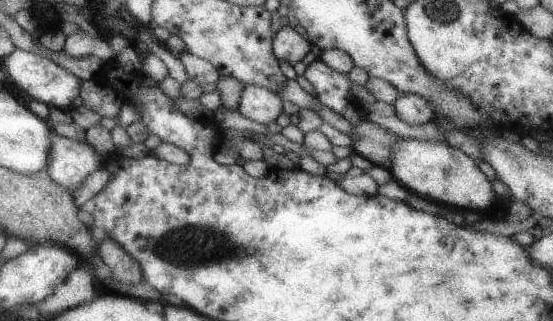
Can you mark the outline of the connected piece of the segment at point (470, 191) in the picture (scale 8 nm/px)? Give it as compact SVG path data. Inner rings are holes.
M398 137L392 144L389 172L400 185L440 206L448 204L465 211L477 211L499 203L490 180L479 170L478 164L464 152L445 143Z

